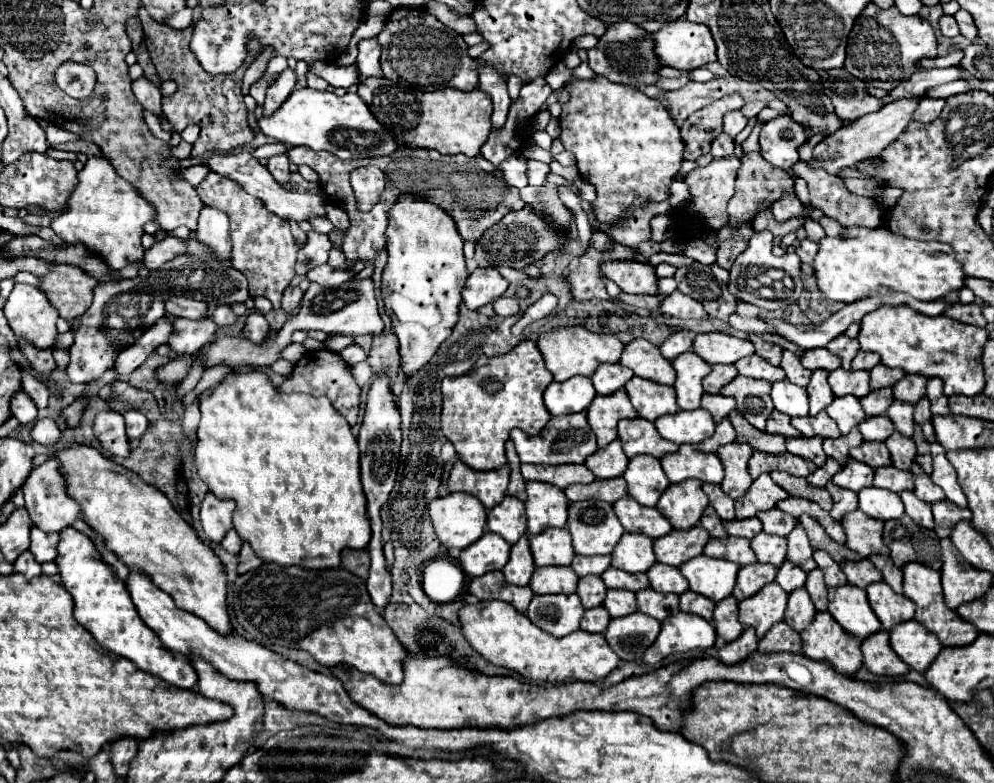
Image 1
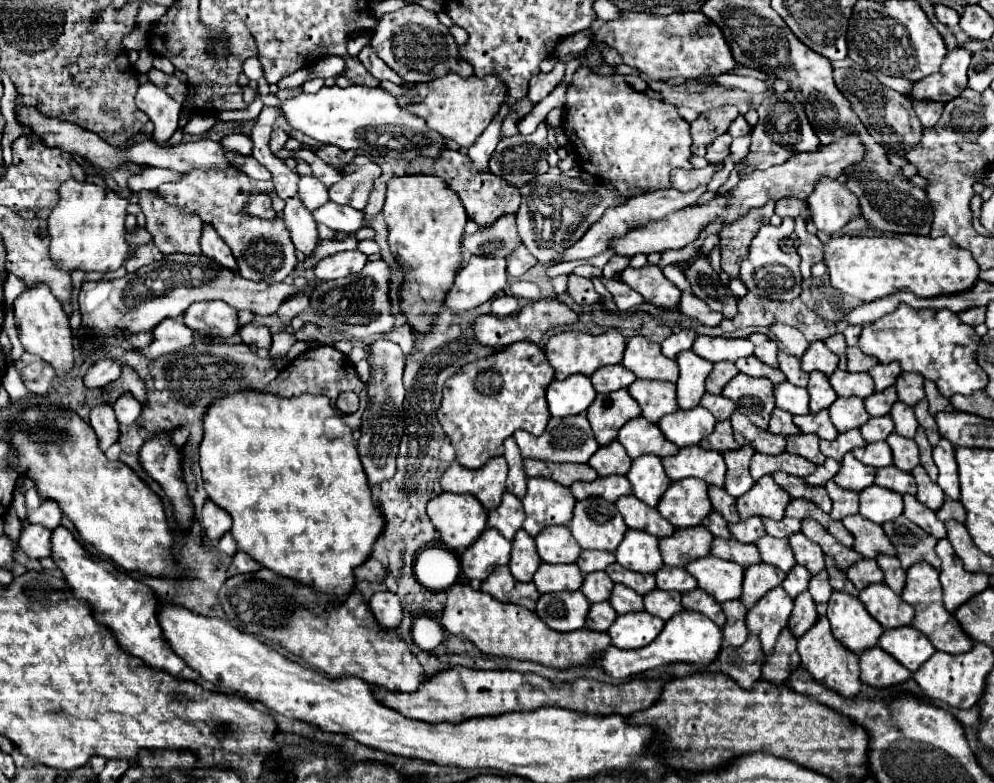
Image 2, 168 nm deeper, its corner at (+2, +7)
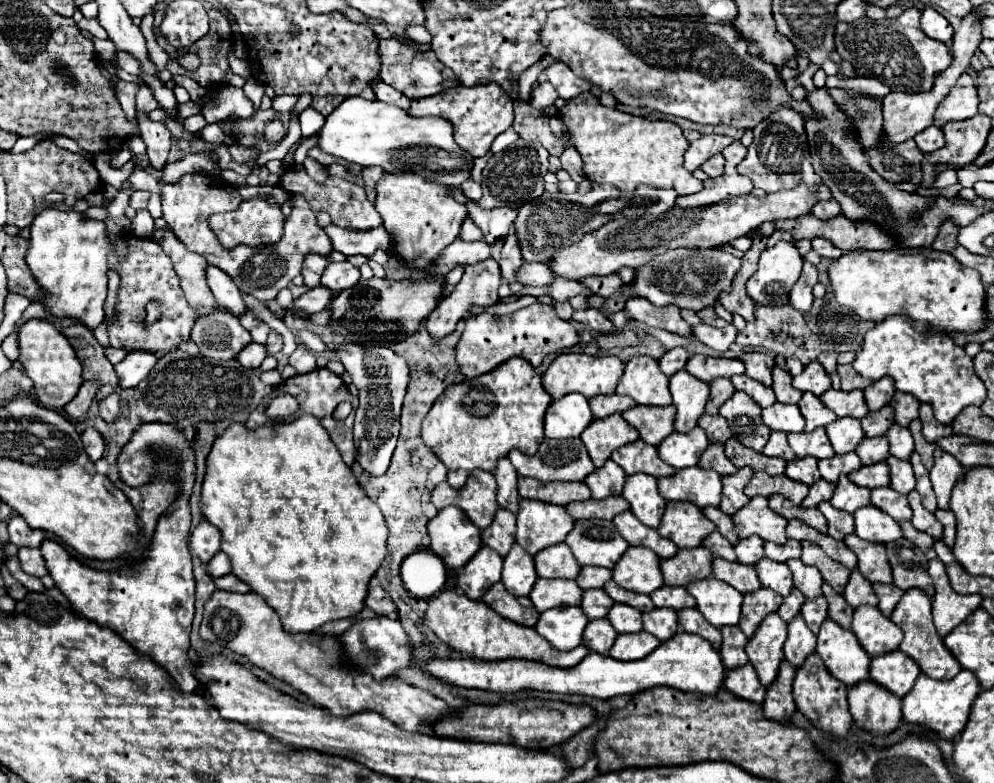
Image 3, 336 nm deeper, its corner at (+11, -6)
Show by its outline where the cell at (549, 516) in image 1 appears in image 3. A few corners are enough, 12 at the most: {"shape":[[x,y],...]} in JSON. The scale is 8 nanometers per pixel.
{"shape":[[520,499],[516,541],[530,555],[562,543],[564,507]]}

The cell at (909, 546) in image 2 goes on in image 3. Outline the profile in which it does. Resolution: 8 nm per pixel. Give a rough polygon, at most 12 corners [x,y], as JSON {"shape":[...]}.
{"shape":[[908,539],[886,545],[894,585],[934,595],[926,555]]}

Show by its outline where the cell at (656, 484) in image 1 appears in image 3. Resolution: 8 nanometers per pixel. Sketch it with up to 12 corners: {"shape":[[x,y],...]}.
{"shape":[[646,473],[626,479],[630,511],[648,527],[662,521],[666,499]]}

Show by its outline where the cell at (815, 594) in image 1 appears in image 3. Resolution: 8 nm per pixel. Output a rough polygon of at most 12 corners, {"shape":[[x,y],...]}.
{"shape":[[824,597],[804,603],[802,617],[812,633],[828,617],[828,603]]}

